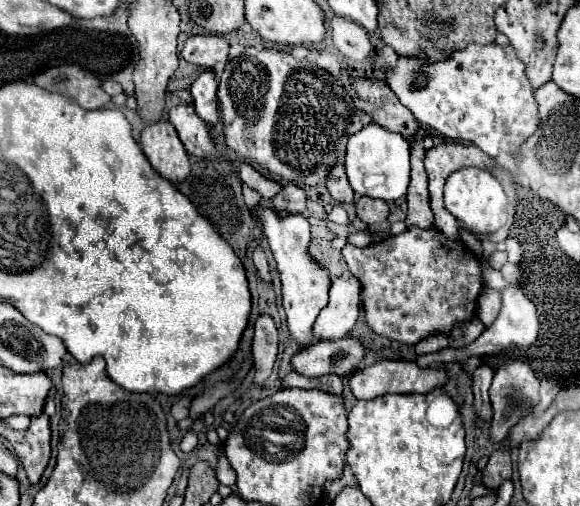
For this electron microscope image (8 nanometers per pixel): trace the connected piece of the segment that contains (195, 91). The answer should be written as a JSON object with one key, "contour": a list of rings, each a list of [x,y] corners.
{"contour":[[[205,69],[191,85],[191,95],[193,95],[193,105],[197,115],[207,121],[209,125],[215,125],[219,119],[217,111],[217,77],[209,69]]]}

